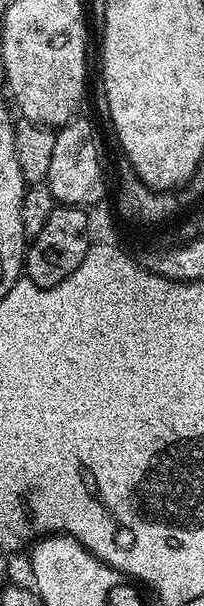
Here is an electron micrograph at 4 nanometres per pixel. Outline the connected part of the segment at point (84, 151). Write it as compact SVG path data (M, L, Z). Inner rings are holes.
M73 118L63 125L56 132L54 138L54 151L52 152L52 160L50 162L50 174L47 178L47 186L50 194L56 199L57 205L67 206L69 208L83 208L92 210L92 207L99 202L104 196L104 191L109 191L110 184L104 181L104 164L100 161L100 144L96 141L98 128L91 120L80 120L81 118Z

